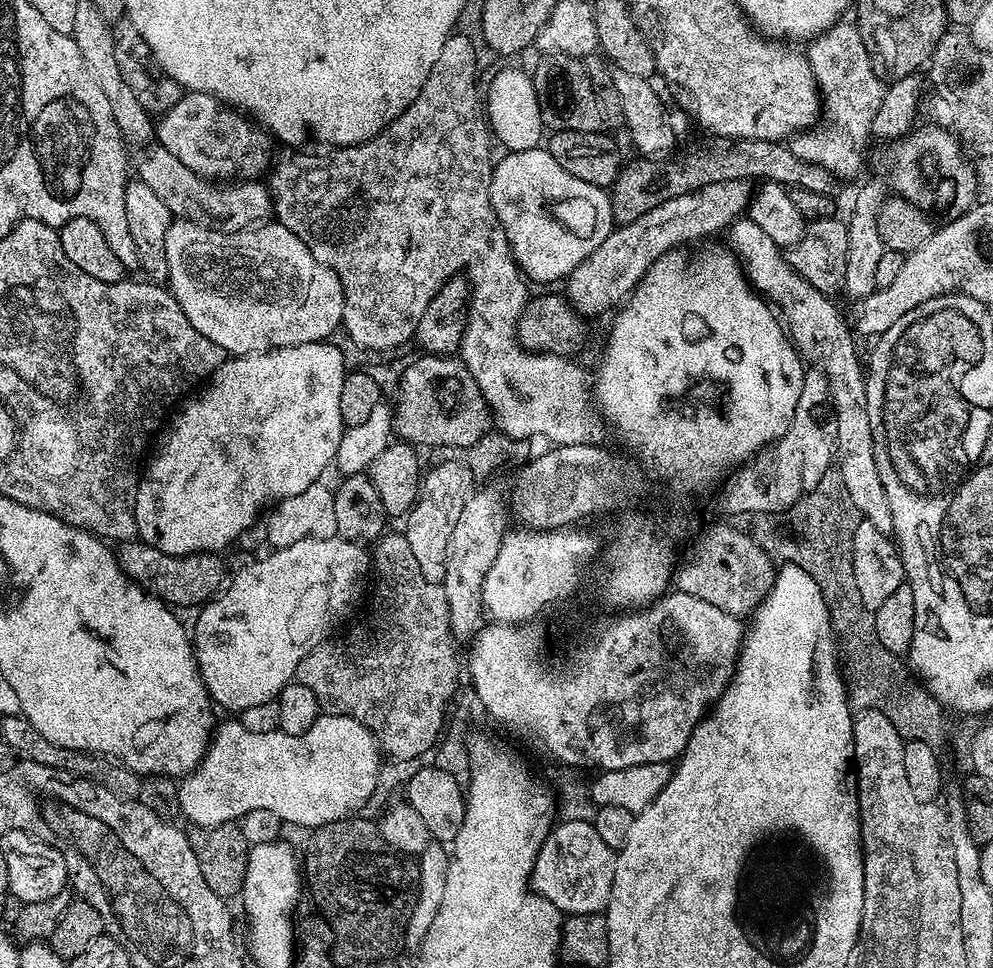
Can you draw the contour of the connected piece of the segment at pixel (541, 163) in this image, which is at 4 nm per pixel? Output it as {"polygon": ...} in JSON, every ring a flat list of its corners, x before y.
{"polygon":[[547,147,503,155,492,170,490,202,512,247,516,267,529,281,563,281,611,234,614,221,609,193,562,170]]}

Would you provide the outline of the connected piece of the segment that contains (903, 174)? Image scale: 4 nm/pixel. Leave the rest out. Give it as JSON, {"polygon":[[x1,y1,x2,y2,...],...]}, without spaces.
{"polygon":[[947,127,943,128,920,128,908,133,907,136,897,139,892,148,892,153,888,156,888,176,887,183,890,185,897,197,910,201,914,206,918,206,923,212,937,214,941,212,944,218,961,216,961,214,977,203,976,196,976,172,972,169,970,161,964,157,965,149,955,132]]}

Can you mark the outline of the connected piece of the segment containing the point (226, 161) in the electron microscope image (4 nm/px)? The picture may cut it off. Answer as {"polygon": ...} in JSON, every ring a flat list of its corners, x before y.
{"polygon":[[188,92,184,99,178,101,174,106,170,106,170,110,163,113,155,125,155,139,158,141,159,147,174,154,187,169,200,175,202,179,215,182,231,181,233,178,239,177,236,175,243,168,248,172,254,171,256,159,266,155,273,144,273,141,259,127,253,126,243,115,229,110,208,92]]}

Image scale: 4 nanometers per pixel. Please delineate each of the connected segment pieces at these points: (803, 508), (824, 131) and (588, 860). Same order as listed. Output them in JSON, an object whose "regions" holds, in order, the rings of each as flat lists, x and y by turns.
{"regions":[[[838,470,825,473,818,486,806,493,800,501,786,512,788,524,800,544,792,540,784,540,780,544,780,552,785,561,797,564,806,570,818,582,822,590,822,598,828,607,832,626,837,637,856,644,860,651,860,660,856,664,857,676,850,680,850,703,853,709,877,708,894,722,894,730,905,742,917,740,933,746,939,745,944,736,944,728,940,725,942,706,915,679,903,676,896,669,897,657,888,652,882,642,878,642,876,633,876,617,873,609,862,602,862,594,858,594,858,581,854,578,854,530,858,530,862,519,858,506,854,506,850,493,846,491,846,482,842,482,842,474]],[[848,23,826,29,806,50,808,65,820,89,822,116,828,124,820,122,814,128,797,132,786,144,795,157,828,170,840,182,854,179,864,168,864,143,872,136,872,123,882,106,886,87,876,73,868,41,855,23]],[[559,821,539,848,529,885,535,895,552,902,565,915,604,912,614,880,616,852,599,837,594,822]]]}

